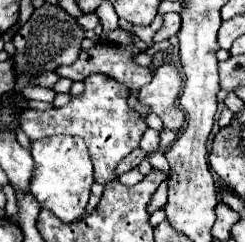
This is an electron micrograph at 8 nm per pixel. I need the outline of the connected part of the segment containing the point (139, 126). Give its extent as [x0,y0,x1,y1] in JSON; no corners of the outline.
[22,74,148,186]

